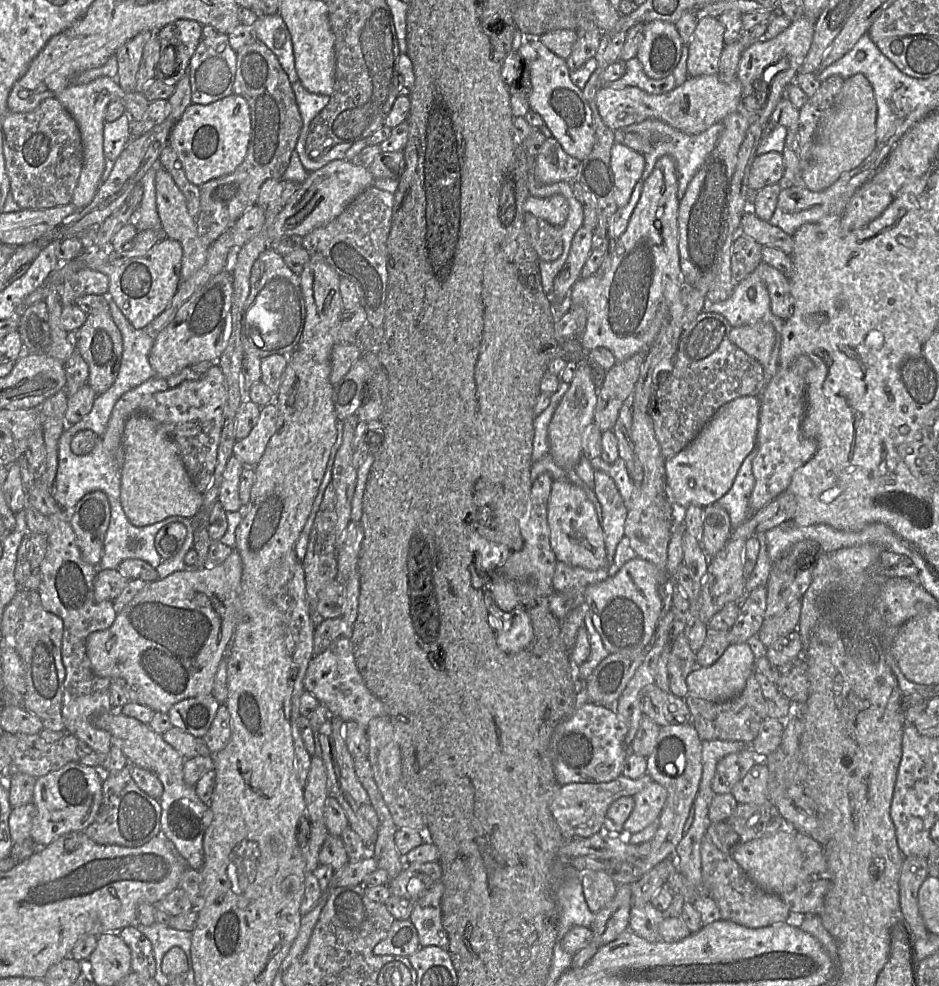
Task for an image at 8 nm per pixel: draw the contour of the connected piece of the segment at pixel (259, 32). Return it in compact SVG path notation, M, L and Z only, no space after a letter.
M279 13L264 14L252 26L257 40L263 42L277 57L291 84L299 81L290 32Z

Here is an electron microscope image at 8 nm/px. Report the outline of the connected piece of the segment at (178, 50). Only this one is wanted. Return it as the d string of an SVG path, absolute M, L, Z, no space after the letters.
M180 19L157 31L161 50L173 46L176 64L179 64L179 72L164 78L163 81L176 85L177 81L180 81L188 73L190 60L202 39L202 27L197 21Z

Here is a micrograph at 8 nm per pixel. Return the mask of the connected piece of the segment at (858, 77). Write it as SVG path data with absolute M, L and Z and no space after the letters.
M855 74L844 81L834 104L820 119L810 160L806 164L802 178L804 186L813 192L820 192L833 185L844 173L858 166L875 150L876 141L877 103L872 85L863 74Z

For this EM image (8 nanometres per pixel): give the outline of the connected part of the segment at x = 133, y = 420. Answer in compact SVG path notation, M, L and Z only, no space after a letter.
M142 413L132 414L125 422L121 438L124 451L121 473L121 505L131 524L144 527L171 516L194 518L203 504L204 494L192 483L180 456L179 448L166 429Z

